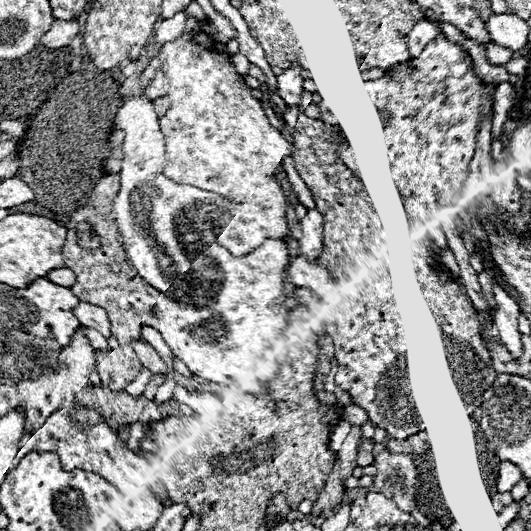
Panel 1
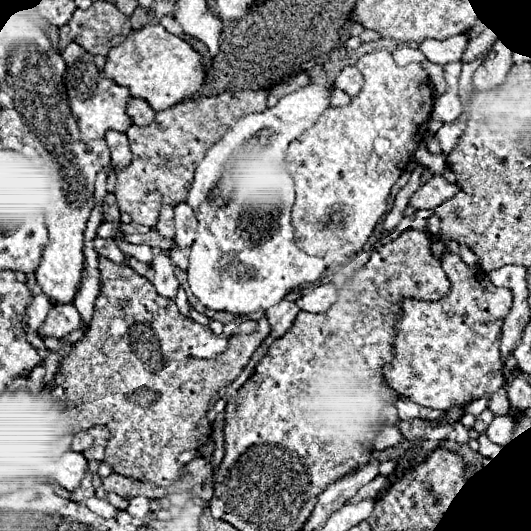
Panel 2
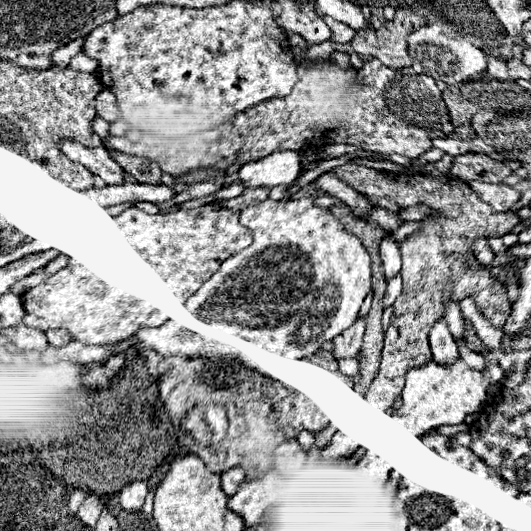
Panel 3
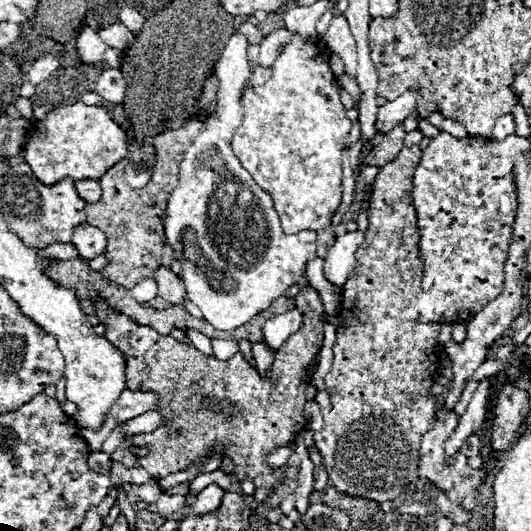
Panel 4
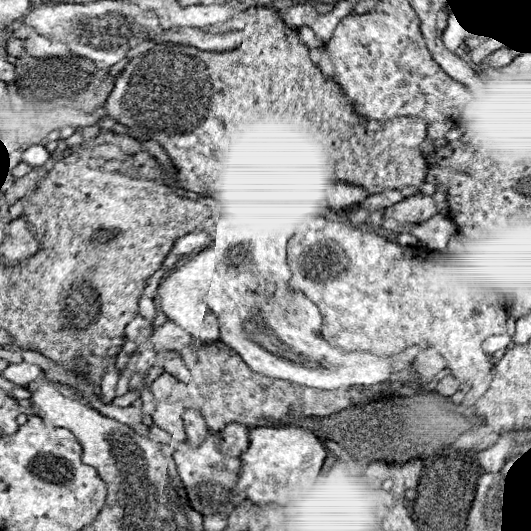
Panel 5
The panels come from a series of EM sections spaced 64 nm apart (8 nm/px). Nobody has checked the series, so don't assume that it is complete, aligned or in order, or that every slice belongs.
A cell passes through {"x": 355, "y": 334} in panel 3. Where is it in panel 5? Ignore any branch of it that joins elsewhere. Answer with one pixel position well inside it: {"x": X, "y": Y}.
{"x": 175, "y": 367}

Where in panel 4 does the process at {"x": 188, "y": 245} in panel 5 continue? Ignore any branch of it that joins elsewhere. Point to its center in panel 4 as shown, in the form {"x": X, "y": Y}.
{"x": 276, "y": 329}

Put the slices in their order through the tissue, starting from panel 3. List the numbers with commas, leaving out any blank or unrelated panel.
3, 4, 1, 2, 5

